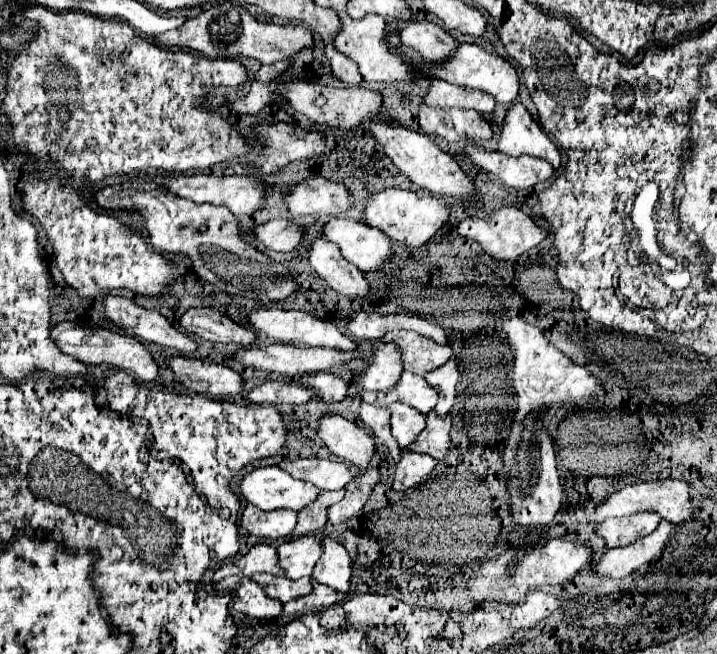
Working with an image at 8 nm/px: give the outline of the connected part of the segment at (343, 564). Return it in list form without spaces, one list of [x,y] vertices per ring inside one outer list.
[[[331,537],[321,539],[321,557],[313,569],[313,579],[325,583],[341,593],[349,591],[351,581],[351,559],[343,545],[335,543]]]

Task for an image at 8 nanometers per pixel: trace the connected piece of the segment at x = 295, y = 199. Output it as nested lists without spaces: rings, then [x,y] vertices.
[[[307,177],[289,187],[285,193],[289,213],[299,219],[303,215],[341,215],[351,207],[349,193],[343,185],[325,177]]]

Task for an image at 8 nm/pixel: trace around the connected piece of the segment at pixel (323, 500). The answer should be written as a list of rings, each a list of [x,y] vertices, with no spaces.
[[[343,489],[341,491],[321,491],[313,503],[297,511],[297,525],[293,529],[293,535],[297,537],[297,535],[311,533],[311,531],[319,531],[327,523],[327,507],[337,503],[341,497],[343,497]]]

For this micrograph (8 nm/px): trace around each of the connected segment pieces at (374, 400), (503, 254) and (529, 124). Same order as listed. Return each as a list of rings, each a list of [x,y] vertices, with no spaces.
[[[403,371],[401,379],[397,381],[397,385],[391,391],[387,391],[387,393],[363,391],[361,401],[377,405],[377,407],[387,407],[393,401],[401,401],[401,403],[407,403],[407,405],[419,409],[421,413],[429,413],[437,403],[437,391],[433,391],[433,387],[423,377]]]
[[[501,207],[493,213],[489,213],[485,219],[483,217],[467,217],[459,223],[457,231],[463,237],[479,241],[479,245],[485,249],[485,253],[489,253],[495,259],[515,259],[547,237],[545,229],[537,227],[529,215],[525,215],[523,211],[519,211],[515,207]]]
[[[513,103],[507,109],[507,115],[501,125],[501,133],[497,139],[497,151],[507,155],[531,155],[541,157],[559,169],[561,155],[555,143],[541,131],[541,127],[533,121],[525,105]]]

